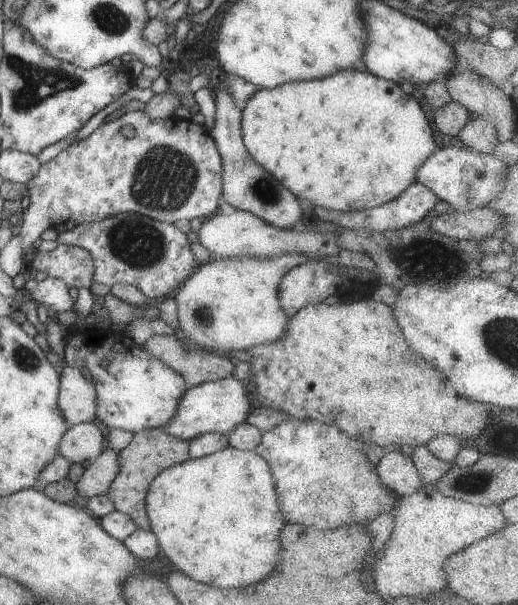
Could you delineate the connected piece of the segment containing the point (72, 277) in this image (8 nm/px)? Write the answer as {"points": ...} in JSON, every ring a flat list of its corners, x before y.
{"points":[[57,245,55,249,44,252,33,247,35,256,28,267,44,272,47,277,62,280,68,287,76,289,85,287,89,289,92,282,94,266,91,255,87,250,73,245]]}

